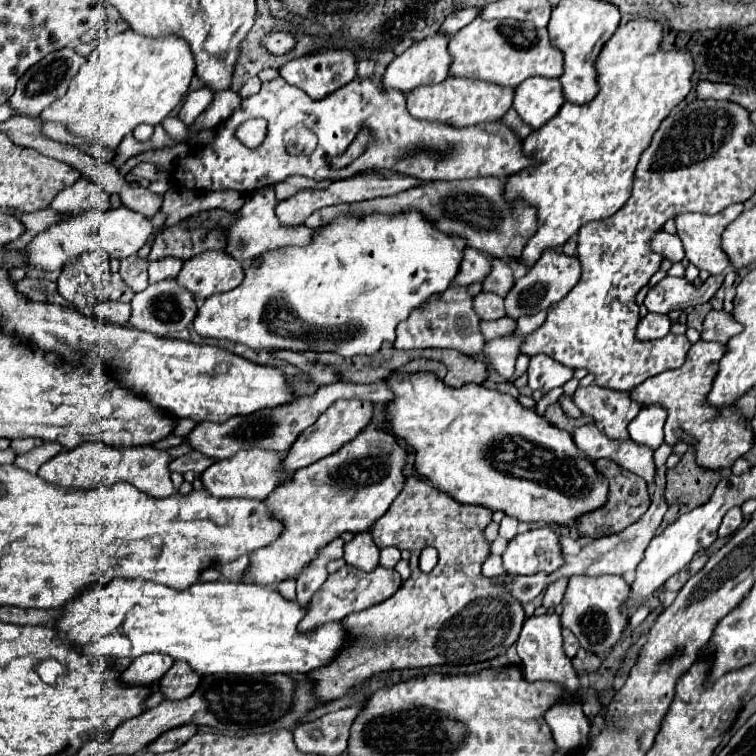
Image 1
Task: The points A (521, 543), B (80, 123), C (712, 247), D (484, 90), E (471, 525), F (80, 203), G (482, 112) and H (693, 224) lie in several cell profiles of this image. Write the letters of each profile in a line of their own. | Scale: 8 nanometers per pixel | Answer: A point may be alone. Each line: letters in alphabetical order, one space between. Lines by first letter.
A
B
C H
D G
E
F

